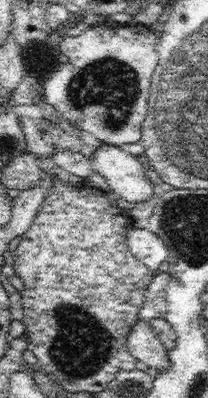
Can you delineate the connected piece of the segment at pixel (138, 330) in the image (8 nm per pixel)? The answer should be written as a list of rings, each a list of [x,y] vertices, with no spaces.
[[[136,321],[127,339],[128,352],[137,360],[139,366],[166,370],[169,356],[165,346],[148,321]]]

